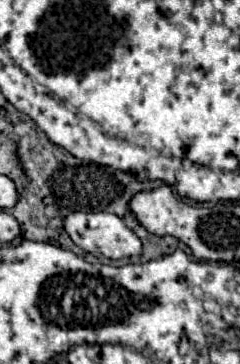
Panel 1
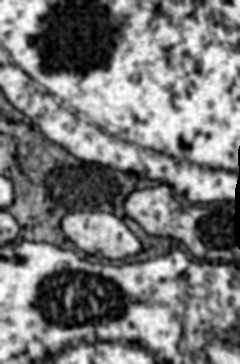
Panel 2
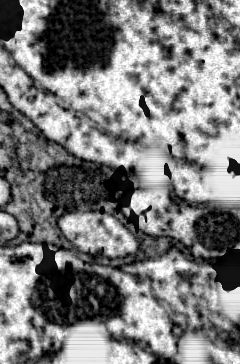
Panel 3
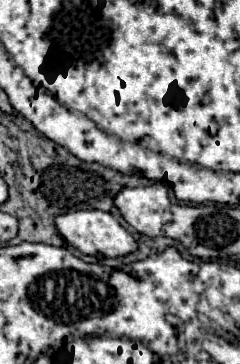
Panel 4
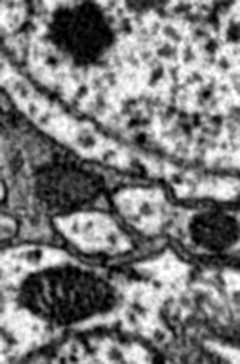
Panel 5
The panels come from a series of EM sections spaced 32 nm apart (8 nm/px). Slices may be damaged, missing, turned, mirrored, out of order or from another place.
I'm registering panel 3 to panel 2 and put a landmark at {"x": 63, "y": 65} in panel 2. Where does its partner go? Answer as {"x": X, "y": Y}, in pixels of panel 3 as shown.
{"x": 63, "y": 65}

